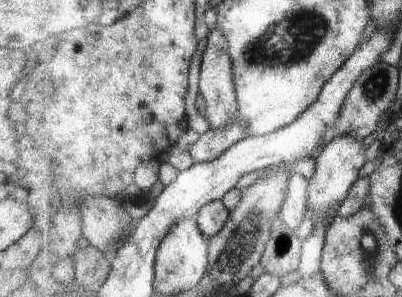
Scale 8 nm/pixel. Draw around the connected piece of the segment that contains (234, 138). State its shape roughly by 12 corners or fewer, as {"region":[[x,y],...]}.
{"region":[[234,123],[210,130],[189,149],[196,163],[222,157],[248,136]]}

